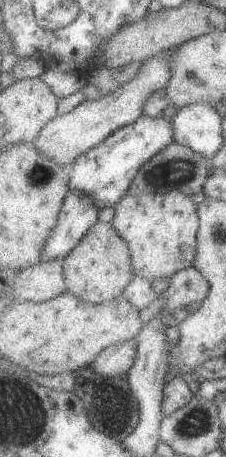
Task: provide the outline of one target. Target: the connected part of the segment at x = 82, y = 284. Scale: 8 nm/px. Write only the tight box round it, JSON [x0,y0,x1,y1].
[64,222,137,304]

